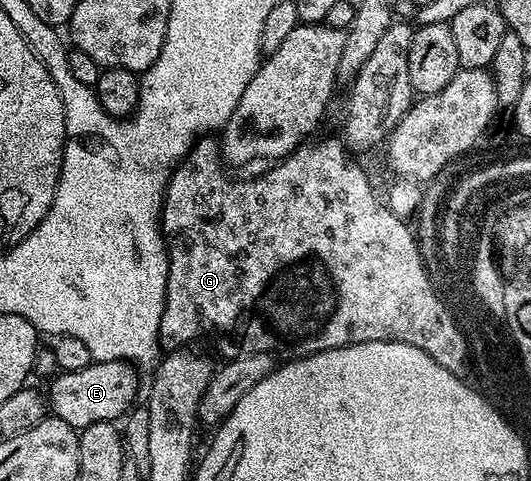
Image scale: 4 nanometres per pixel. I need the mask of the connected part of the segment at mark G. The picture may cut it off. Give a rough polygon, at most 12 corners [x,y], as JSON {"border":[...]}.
{"border":[[341,140],[162,195],[159,338],[468,346]]}

